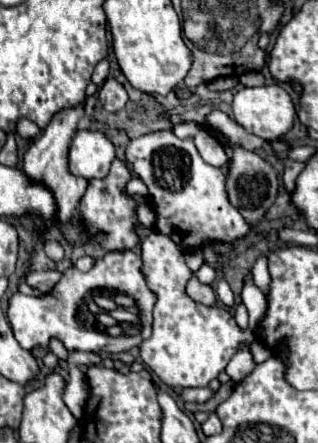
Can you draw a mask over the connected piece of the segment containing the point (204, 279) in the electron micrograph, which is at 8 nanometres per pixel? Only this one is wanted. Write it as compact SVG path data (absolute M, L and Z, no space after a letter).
M203 263L193 275L195 275L201 283L207 283L207 285L211 285L211 283L215 281L215 269L213 269L211 265L207 265L207 263Z

